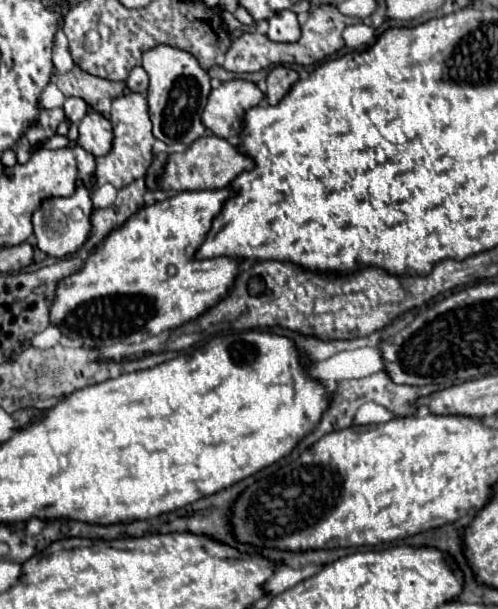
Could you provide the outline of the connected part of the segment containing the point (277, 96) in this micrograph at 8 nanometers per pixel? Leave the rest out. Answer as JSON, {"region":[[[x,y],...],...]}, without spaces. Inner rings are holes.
{"region":[[[275,66],[269,74],[267,74],[267,90],[265,90],[265,102],[267,104],[275,104],[279,102],[289,88],[297,82],[297,72],[285,66]]]}

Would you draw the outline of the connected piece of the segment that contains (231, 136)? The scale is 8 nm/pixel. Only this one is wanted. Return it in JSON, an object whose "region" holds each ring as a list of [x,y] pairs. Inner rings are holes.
{"region":[[[229,80],[211,90],[207,106],[201,114],[201,122],[215,136],[233,142],[239,136],[239,114],[257,106],[263,100],[263,92],[247,80]]]}

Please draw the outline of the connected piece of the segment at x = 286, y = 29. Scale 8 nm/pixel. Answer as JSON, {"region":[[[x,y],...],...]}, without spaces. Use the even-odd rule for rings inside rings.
{"region":[[[283,10],[267,20],[267,36],[275,42],[297,42],[299,34],[301,28],[293,10]]]}

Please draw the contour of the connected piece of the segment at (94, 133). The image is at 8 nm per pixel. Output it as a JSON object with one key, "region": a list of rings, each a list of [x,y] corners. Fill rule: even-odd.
{"region":[[[89,112],[79,122],[79,146],[91,152],[93,156],[105,156],[111,152],[113,146],[113,126],[111,122],[99,114]]]}

